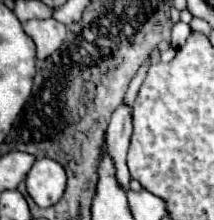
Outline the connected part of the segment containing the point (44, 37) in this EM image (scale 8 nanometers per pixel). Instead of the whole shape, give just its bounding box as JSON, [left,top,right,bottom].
[23,18,65,60]

